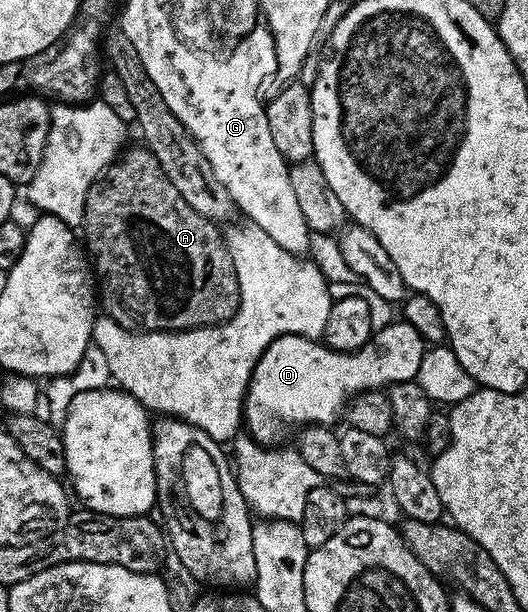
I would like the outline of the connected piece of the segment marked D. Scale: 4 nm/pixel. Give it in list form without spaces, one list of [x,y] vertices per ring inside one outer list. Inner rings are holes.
[[[391,321],[386,327],[377,328],[370,336],[370,342],[355,352],[333,351],[325,342],[310,339],[307,335],[282,335],[274,339],[251,373],[244,408],[244,423],[246,427],[250,426],[248,434],[258,443],[274,445],[289,427],[298,429],[303,425],[334,425],[350,400],[360,392],[389,389],[395,383],[417,380],[427,350],[428,340],[405,321]]]

